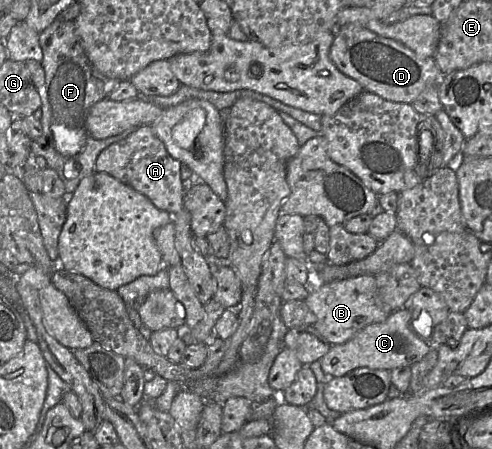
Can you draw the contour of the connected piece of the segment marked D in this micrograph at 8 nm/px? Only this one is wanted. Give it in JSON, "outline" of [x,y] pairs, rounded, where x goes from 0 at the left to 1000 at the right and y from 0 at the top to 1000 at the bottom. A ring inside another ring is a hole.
{"outline":[[[707,53],[681,69],[671,131],[703,169],[724,178],[742,203],[785,223],[837,229],[876,189],[896,187],[900,163],[882,127],[854,127],[819,96],[774,80],[726,53]]]}

